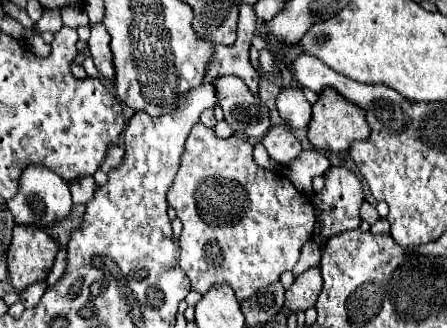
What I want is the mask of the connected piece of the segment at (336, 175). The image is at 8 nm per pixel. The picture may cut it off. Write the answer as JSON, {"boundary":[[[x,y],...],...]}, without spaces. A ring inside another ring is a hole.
{"boundary":[[[330,167],[324,177],[324,191],[314,195],[316,215],[322,227],[322,243],[336,233],[356,229],[360,225],[360,203],[364,201],[362,185],[348,169]]]}

